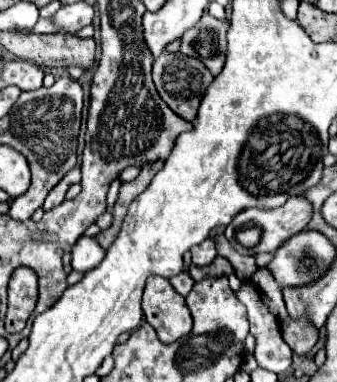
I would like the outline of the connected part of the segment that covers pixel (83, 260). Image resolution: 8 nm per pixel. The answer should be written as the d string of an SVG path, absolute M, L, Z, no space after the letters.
M81 237L75 243L71 255L73 255L73 261L71 261L73 269L79 273L87 273L89 269L95 269L103 261L105 251L99 247L99 243L93 237Z

